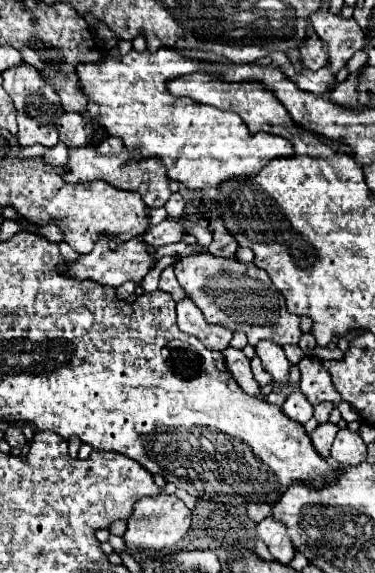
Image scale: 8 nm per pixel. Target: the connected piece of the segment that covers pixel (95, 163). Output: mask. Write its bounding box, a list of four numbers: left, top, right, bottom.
[62,149,172,209]

